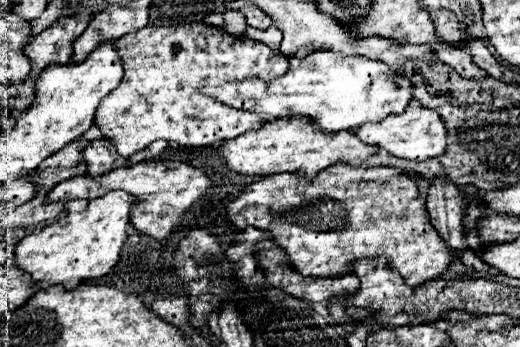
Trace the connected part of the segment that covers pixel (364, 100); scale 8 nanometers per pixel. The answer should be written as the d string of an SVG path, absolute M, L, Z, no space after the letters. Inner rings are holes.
M314 52L302 60L292 58L288 74L278 80L242 80L220 88L206 88L202 92L238 110L260 112L274 118L306 116L318 122L324 130L338 132L354 130L360 124L380 122L388 114L404 112L412 100L414 84L406 76L392 72L380 60L336 52Z

